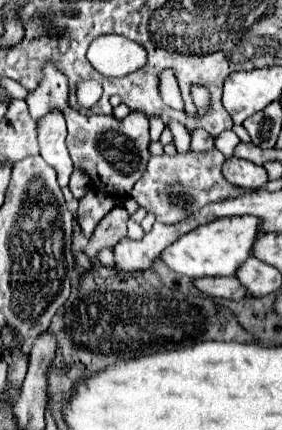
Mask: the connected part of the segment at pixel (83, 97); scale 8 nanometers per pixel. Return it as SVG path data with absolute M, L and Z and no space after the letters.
M96 80L81 81L77 85L77 99L82 107L90 109L102 95L102 86Z

